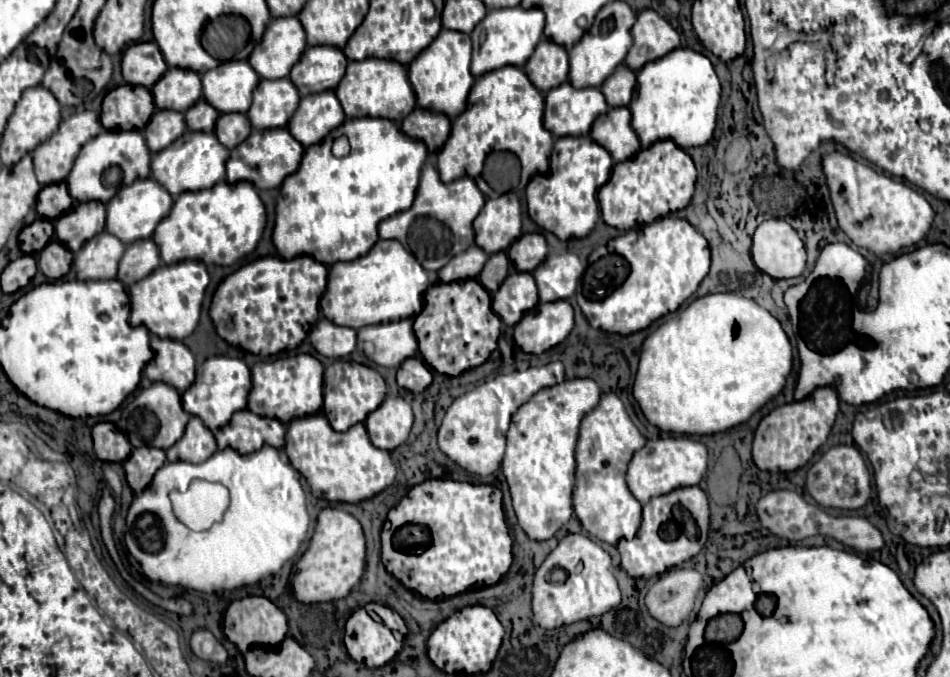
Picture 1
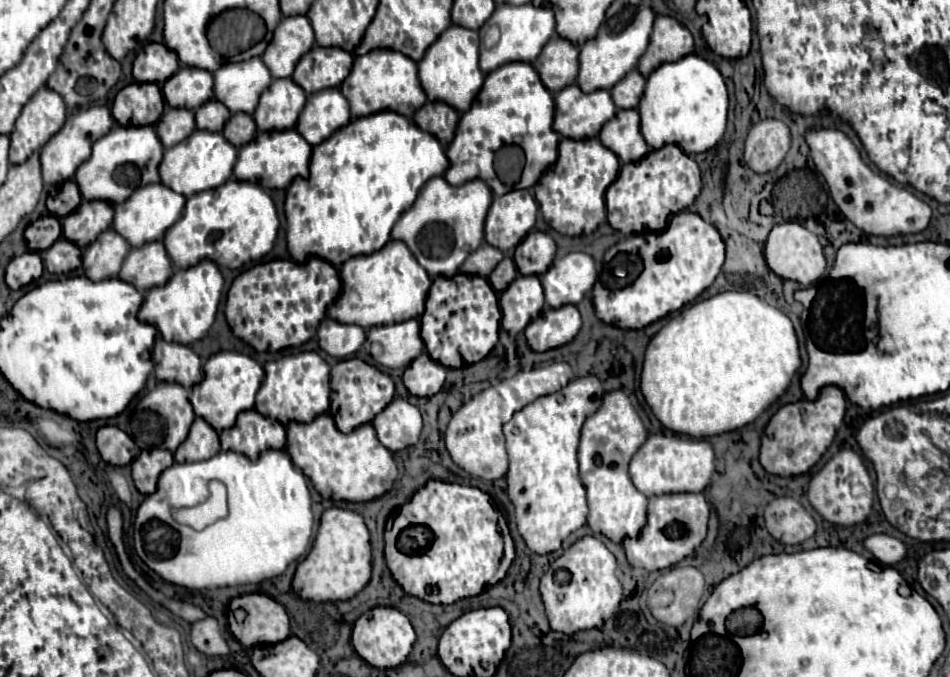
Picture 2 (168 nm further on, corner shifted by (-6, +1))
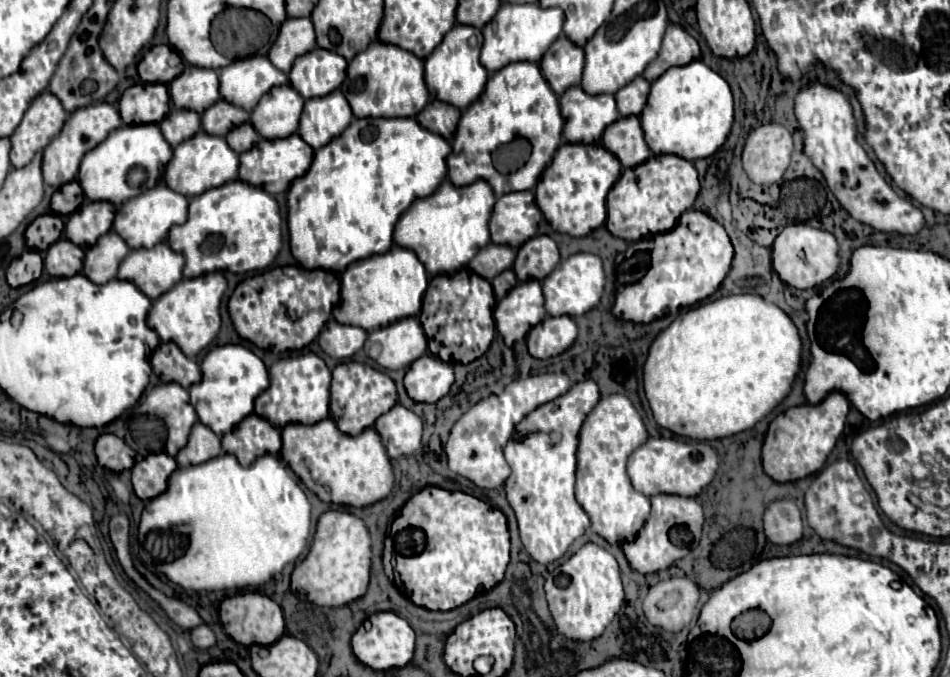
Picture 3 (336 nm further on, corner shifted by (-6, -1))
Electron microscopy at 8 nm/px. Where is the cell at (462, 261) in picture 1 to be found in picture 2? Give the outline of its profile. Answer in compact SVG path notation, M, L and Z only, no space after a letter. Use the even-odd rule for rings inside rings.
M482 243L482 247L478 247L478 251L472 251L470 259L462 263L460 273L488 277L490 271L494 271L494 267L502 261L502 257L504 257L502 251L498 251L496 247L490 247L488 243Z

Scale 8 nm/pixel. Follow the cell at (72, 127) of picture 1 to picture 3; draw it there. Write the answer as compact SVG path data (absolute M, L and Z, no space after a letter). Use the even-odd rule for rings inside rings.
M96 103L96 105L88 105L86 109L78 109L78 113L72 113L66 123L64 129L60 131L60 135L44 149L44 159L42 159L42 177L48 185L52 185L54 189L60 189L62 185L66 185L66 181L74 181L80 169L80 161L82 157L92 151L98 143L102 143L108 133L112 129L118 129L122 125L120 113L114 105L110 103Z

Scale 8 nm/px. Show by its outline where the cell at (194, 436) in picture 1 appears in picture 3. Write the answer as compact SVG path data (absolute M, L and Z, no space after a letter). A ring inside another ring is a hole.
M198 421L198 423L194 423L188 445L184 449L180 449L180 453L176 455L176 461L180 467L188 467L188 465L200 465L218 455L222 455L220 437L210 427L202 425Z

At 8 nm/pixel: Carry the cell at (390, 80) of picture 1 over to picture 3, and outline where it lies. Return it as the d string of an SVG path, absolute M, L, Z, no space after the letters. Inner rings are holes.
M372 41L366 51L358 53L348 63L342 93L348 99L352 113L356 117L416 117L430 99L426 83L424 83L424 61L410 51L404 51L396 45L382 43L382 41Z

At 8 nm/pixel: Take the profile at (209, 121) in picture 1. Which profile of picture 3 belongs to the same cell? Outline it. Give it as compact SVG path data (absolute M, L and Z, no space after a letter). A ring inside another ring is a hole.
M224 99L214 103L206 113L202 113L202 129L210 135L224 137L230 129L250 121L250 113L242 107L236 107Z

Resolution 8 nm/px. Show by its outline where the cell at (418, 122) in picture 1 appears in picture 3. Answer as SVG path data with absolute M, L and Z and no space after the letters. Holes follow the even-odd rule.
M432 99L426 105L426 109L422 109L422 113L416 115L416 119L420 121L422 127L446 137L446 141L452 141L460 119L460 109L456 109L454 105L446 105L444 101Z

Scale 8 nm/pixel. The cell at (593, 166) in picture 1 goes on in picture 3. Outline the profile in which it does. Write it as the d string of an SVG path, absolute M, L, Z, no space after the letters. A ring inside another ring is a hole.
M564 143L536 185L536 201L552 229L570 237L586 237L606 221L606 193L622 173L620 161L600 145Z

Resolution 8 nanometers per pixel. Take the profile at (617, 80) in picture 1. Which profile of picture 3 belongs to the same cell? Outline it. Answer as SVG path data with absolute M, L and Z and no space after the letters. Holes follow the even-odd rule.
M636 77L626 85L626 89L620 89L614 97L618 101L618 111L620 115L640 115L646 99L650 93L650 83L644 77Z

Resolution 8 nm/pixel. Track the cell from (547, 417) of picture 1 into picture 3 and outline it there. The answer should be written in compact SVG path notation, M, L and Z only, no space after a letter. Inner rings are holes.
M592 379L580 381L566 395L540 405L534 413L526 415L516 425L516 431L506 445L506 461L512 469L506 481L508 503L516 513L522 543L538 563L560 559L572 541L590 527L586 511L575 498L576 451L578 431L598 399L598 385Z

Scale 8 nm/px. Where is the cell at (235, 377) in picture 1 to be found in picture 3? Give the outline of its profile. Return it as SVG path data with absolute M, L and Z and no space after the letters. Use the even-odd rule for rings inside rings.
M222 345L208 351L202 361L202 381L190 387L190 403L196 407L198 419L214 429L214 433L224 435L242 417L254 411L254 399L268 389L268 371L260 357L242 345Z

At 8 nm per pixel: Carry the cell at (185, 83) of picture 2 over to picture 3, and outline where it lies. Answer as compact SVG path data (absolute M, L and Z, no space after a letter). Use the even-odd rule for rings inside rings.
M186 63L186 69L180 77L176 77L170 85L172 103L178 109L190 109L196 113L204 113L210 105L220 99L218 91L218 75L212 69L200 69Z

